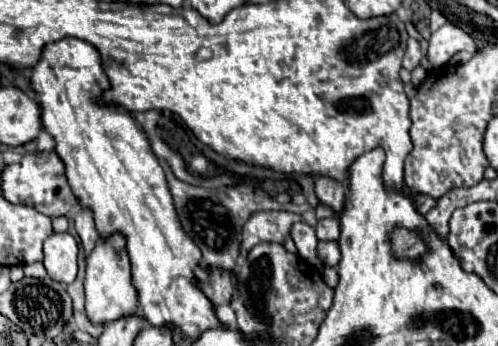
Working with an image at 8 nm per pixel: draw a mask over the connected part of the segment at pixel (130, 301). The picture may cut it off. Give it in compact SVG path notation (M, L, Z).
M113 234L107 240L99 240L93 254L87 258L85 314L95 326L137 314L137 292L131 284L131 264L125 252L125 238L121 234Z

